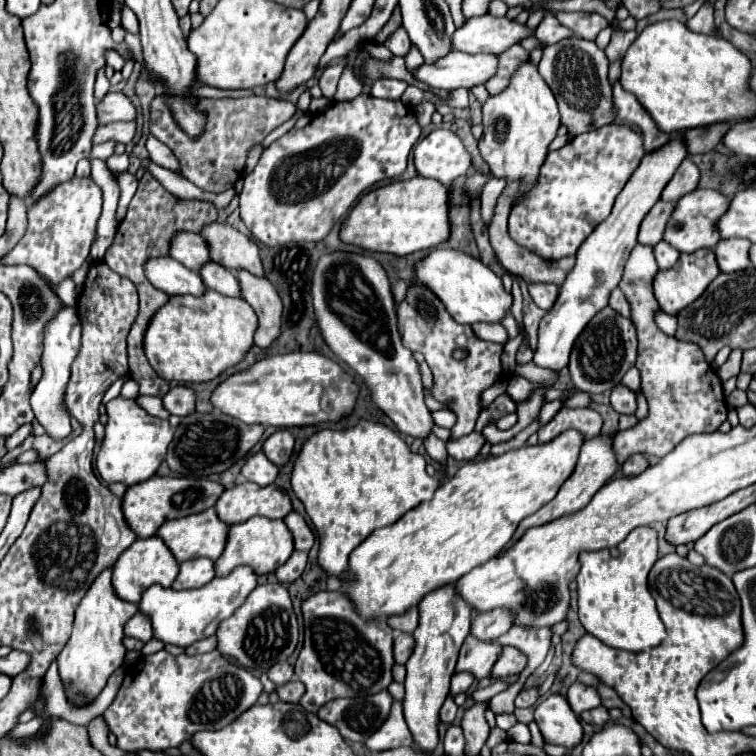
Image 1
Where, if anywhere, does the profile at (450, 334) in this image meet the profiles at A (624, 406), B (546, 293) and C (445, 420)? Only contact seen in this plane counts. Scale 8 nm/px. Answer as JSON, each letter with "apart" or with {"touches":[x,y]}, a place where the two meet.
{"A":"apart","B":"apart","C":{"touches":[454,414]}}

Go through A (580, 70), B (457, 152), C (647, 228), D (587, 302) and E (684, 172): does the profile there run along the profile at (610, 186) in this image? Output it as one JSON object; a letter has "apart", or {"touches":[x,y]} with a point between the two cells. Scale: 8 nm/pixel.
{"A":{"touches":[593,130]},"B":"apart","C":"apart","D":{"touches":[612,207]},"E":"apart"}

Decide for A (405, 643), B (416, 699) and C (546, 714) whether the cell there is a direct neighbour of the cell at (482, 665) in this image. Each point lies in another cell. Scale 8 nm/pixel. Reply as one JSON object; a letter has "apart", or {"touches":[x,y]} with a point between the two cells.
{"A":"apart","B":{"touches":[459,652]},"C":"apart"}

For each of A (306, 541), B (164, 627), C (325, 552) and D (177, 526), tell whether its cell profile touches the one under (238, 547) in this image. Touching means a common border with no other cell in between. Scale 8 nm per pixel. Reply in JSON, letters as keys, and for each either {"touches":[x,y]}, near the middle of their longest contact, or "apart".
{"A":{"touches":[290,533]},"B":{"touches":[239,566]},"C":"apart","D":{"touches":[224,544]}}

